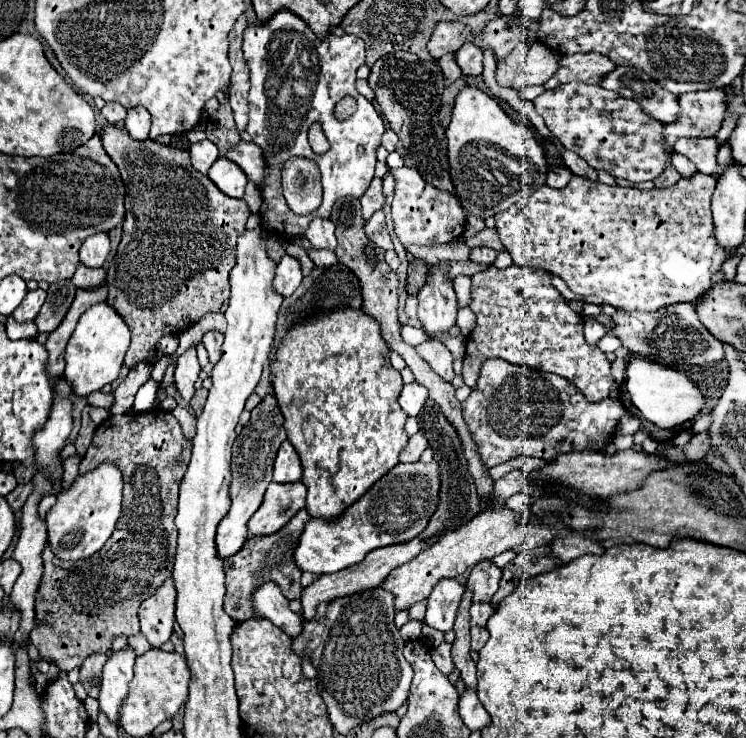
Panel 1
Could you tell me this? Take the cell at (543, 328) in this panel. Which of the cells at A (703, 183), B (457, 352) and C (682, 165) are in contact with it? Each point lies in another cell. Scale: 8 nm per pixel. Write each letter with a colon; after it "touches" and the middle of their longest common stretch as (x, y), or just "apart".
A: touches (533, 267)
B: touches (466, 348)
C: apart

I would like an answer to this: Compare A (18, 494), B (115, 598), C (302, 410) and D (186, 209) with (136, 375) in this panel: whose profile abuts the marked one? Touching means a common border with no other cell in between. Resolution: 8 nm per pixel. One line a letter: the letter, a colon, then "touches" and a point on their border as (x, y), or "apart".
A: apart
B: touches (118, 414)
C: apart
D: touches (141, 362)

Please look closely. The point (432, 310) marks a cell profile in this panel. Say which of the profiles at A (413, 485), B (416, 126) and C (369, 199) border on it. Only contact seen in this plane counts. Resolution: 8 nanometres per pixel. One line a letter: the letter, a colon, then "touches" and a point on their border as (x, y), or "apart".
A: apart
B: apart
C: apart

